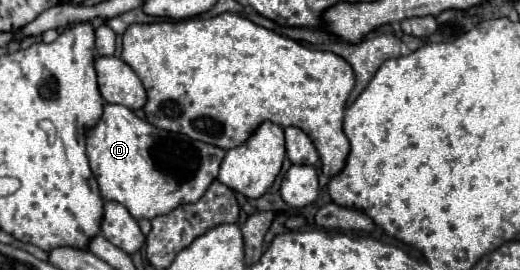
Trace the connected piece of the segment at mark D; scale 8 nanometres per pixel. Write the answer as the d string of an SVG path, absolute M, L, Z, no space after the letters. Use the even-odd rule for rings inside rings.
M106 104L100 122L88 130L86 136L86 156L98 180L102 198L108 202L118 202L126 206L134 218L146 220L168 214L182 204L198 202L206 188L216 180L224 154L226 150L218 146L158 130L126 106L118 104ZM176 172L196 174L186 180L178 180L180 176Z

